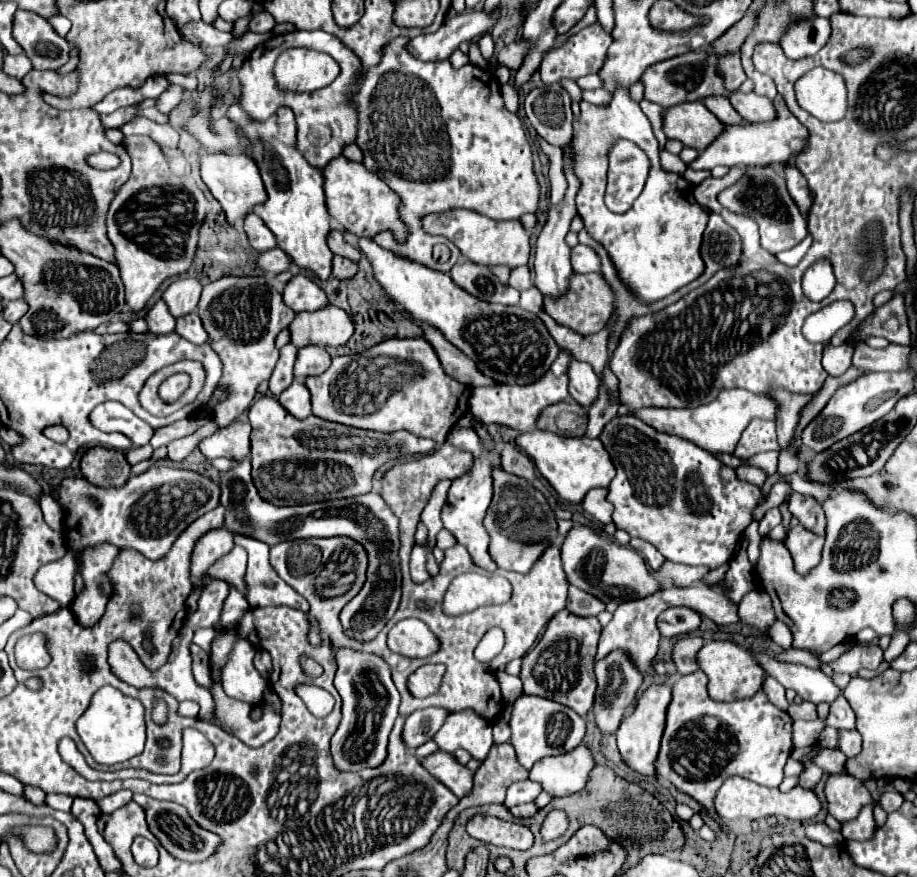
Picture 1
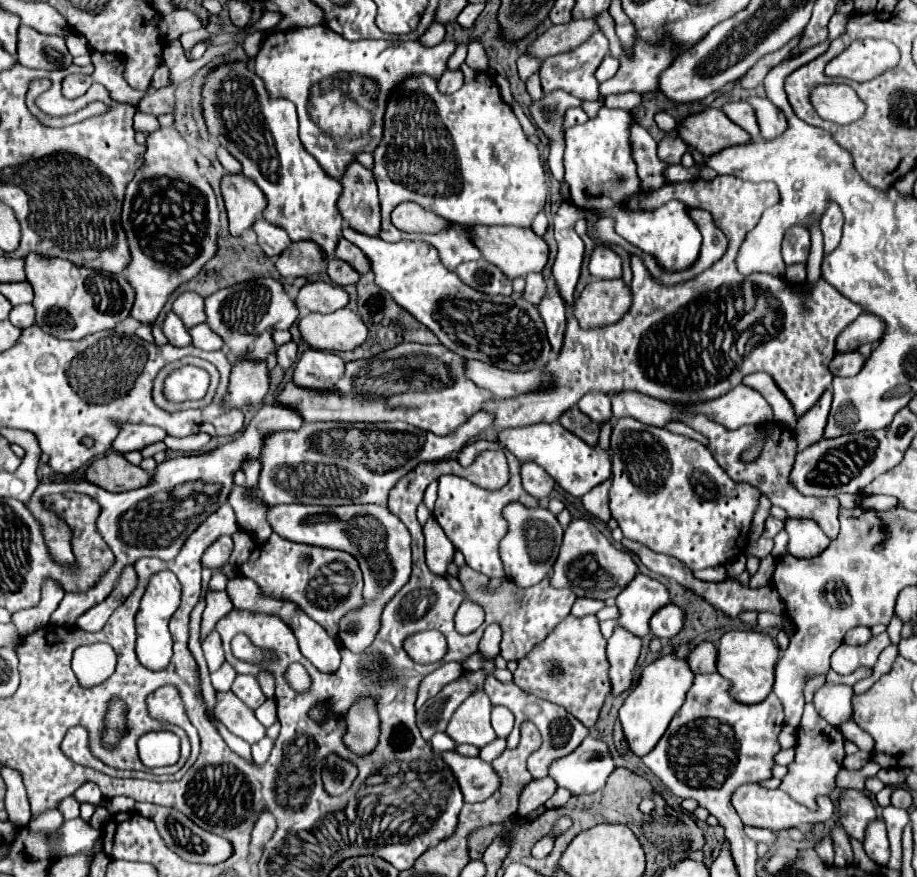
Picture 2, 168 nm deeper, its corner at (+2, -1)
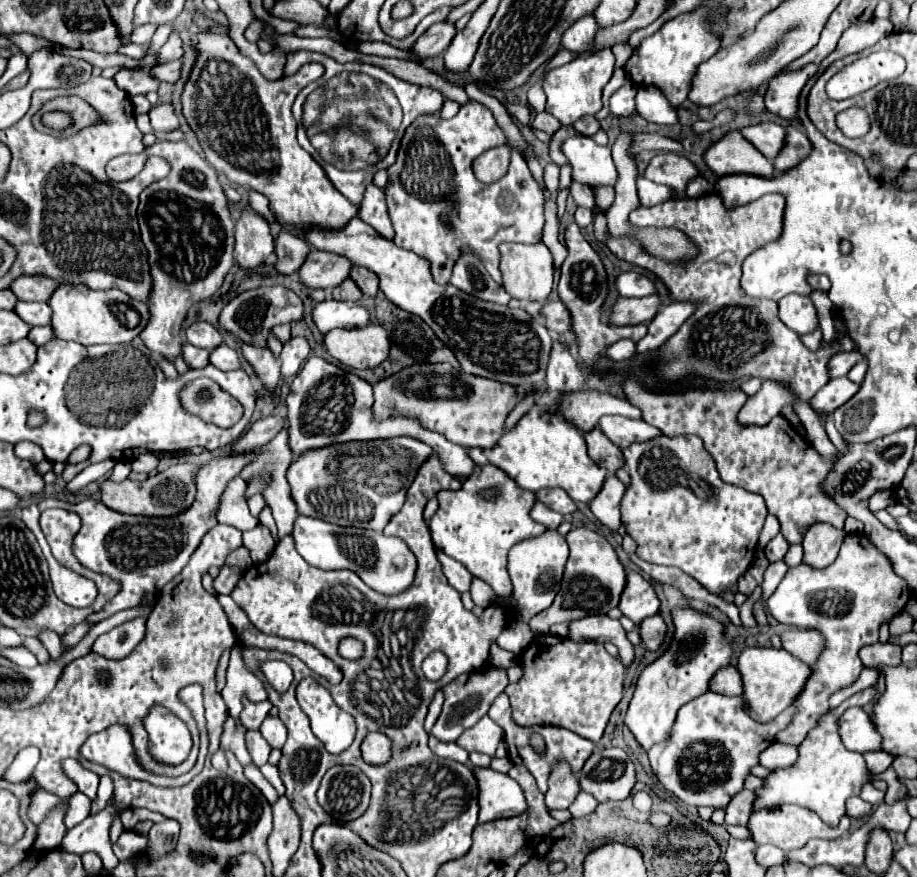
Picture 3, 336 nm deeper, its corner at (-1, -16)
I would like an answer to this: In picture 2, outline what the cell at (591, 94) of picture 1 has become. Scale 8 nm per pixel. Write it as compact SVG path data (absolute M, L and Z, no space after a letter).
M628 91L628 93L620 93L620 95L608 95L604 97L602 105L604 107L616 107L616 109L626 109L626 111L634 111L642 101L642 95L636 91Z

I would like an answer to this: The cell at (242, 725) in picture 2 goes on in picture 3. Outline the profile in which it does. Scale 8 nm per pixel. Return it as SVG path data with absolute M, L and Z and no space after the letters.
M247 730L247 750L249 750L249 754L251 754L255 766L263 766L263 764L267 764L271 746L267 744L267 740L263 740L261 732Z

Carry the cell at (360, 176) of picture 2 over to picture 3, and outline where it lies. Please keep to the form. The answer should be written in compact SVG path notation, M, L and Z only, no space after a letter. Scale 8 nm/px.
M375 184L367 186L365 198L359 206L359 218L367 224L371 224L381 236L385 236L387 240L393 240L395 230L387 212L387 204L385 204L385 192L381 188L377 188Z

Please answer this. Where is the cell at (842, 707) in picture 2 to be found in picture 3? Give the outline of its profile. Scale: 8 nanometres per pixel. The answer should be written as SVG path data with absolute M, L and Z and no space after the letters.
M849 708L839 720L839 734L849 750L865 754L881 750L881 736L863 708Z

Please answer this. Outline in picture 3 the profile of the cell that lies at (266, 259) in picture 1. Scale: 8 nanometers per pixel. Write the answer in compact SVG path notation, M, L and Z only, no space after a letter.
M311 250L305 264L299 268L299 276L309 288L327 290L327 288L335 288L343 280L347 280L351 268L353 268L351 260L347 260L343 256L335 256L333 252Z

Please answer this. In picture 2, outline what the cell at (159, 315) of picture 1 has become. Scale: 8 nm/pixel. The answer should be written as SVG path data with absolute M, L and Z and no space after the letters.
M172 311L166 313L166 317L164 317L162 333L168 339L168 343L172 343L174 347L186 347L186 345L190 345L190 335L186 331L186 325Z

